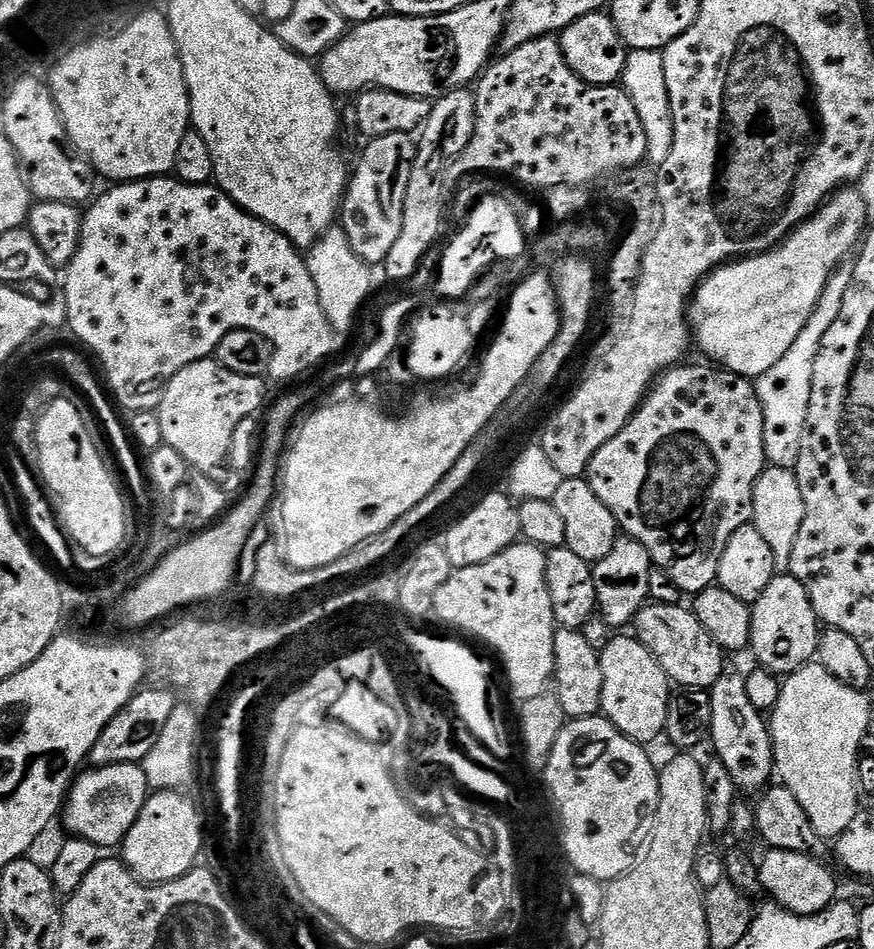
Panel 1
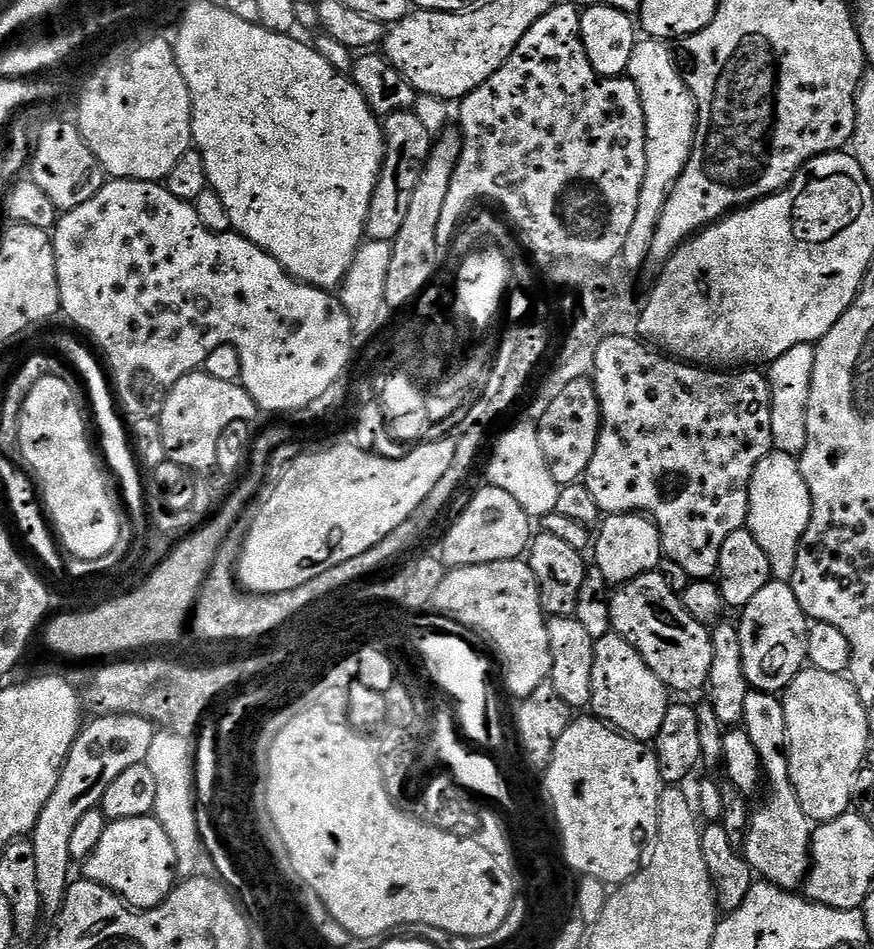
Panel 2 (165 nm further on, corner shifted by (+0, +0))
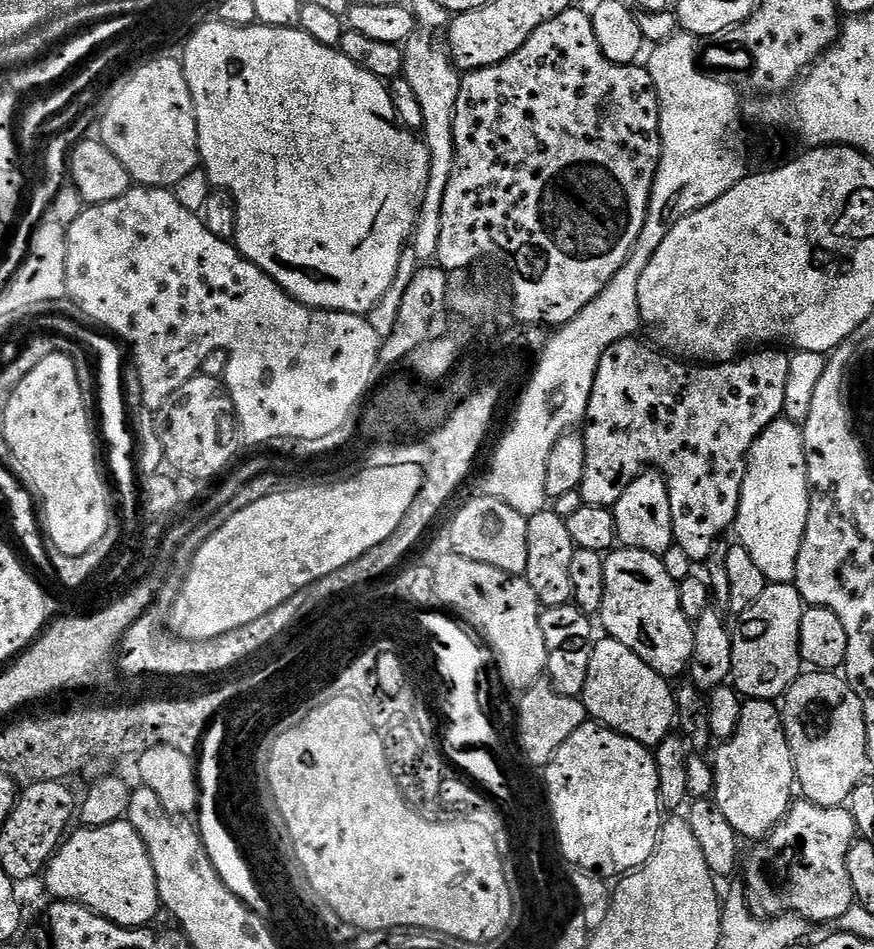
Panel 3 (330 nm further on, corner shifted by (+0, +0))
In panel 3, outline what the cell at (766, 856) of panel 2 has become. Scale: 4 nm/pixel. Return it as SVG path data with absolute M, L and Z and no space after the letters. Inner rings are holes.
M745 699L740 705L740 721L734 734L730 739L723 741L719 747L715 749L716 757L711 757L710 760L716 783L714 799L718 810L722 810L726 822L734 826L737 836L748 842L759 842L788 812L794 802L792 788L794 792L797 787L796 767L792 761L788 735L784 732L784 717L781 709L770 700Z

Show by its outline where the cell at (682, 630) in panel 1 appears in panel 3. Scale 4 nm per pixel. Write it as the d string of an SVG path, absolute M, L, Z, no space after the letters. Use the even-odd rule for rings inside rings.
M623 546L609 551L604 556L604 593L598 619L611 639L634 650L658 675L673 678L687 669L694 648L693 621L682 610L677 581L666 574L661 557Z

